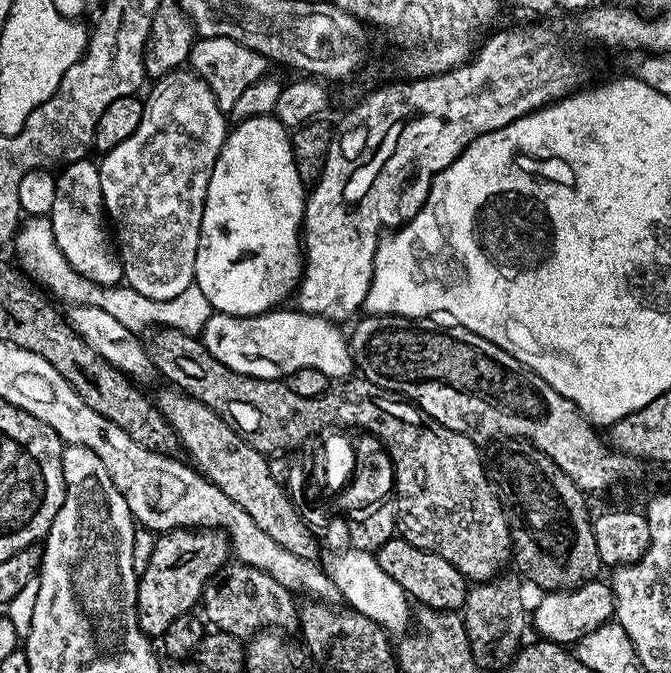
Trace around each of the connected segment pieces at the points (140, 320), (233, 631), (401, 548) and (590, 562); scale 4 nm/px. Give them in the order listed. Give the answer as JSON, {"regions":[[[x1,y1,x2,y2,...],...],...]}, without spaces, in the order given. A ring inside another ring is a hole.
{"regions":[[[29,217,27,222,19,227,14,237,15,244,21,262,36,274,37,278,41,280,39,283,57,301,65,300,65,305,68,306,78,304,98,306,102,310,112,312,114,318,118,318,118,322,122,322,122,326,126,326,134,333,143,333,143,328,148,328,147,330,177,328,185,332,187,336,199,337,204,331,206,322,212,317,212,307,210,302,206,302,206,294,202,294,202,290,198,290,198,286,194,282,189,288,182,290,182,294,178,294,178,298,166,298,165,300,146,298,146,294,138,294,138,290,127,286,105,286,90,282,85,276,74,271,70,262,66,262,62,250,58,250,58,242,52,233,52,221,49,217]],[[239,562,227,563,204,588,201,598,205,621,217,631,241,640,251,639,263,630,292,630,299,625,295,596,270,574]],[[394,536,377,548,375,558,381,568,419,605,436,611,463,609,468,581,456,567,442,558,440,553,422,550,406,542,403,537]],[[497,438,483,449,482,455,488,470,488,479,495,485,500,505,508,513,508,525,512,535,514,564,520,567,519,575,525,581,537,584,547,592,570,591,581,587,601,575,602,565,598,554,598,542,594,542,593,517,588,516,585,493,542,450,528,440],[524,496,530,503,524,508]]]}

